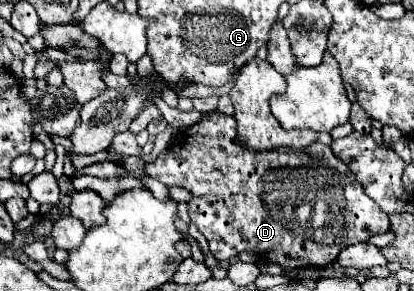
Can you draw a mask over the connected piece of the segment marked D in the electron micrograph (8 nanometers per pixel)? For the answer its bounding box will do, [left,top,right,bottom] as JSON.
[143,112,389,268]

